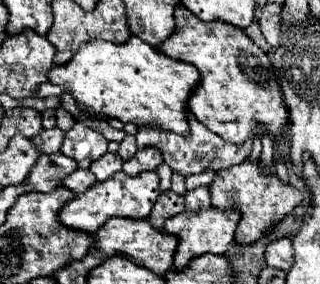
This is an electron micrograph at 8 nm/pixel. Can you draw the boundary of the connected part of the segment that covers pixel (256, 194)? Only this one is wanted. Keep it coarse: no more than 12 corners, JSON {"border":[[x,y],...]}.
{"border":[[249,159],[217,171],[211,205],[239,209],[235,241],[253,243],[303,193]]}

